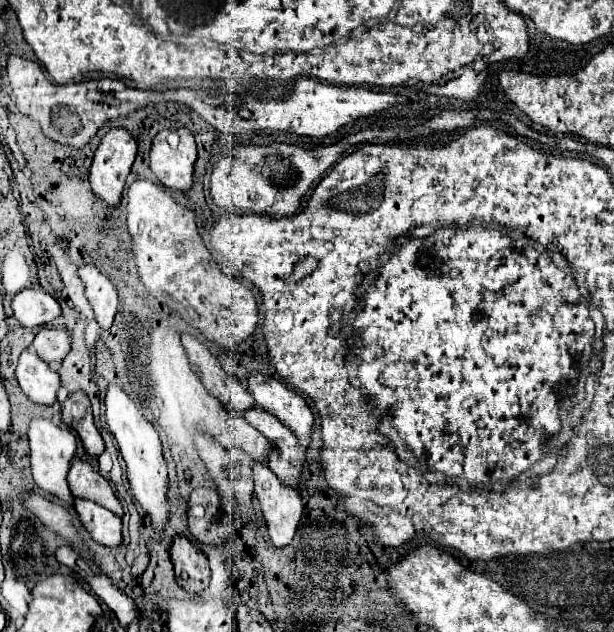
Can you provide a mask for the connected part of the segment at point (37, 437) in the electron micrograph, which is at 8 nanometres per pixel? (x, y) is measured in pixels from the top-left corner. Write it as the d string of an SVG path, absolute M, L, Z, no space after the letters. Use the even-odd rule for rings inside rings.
M34 418L28 426L28 440L30 440L30 462L32 462L32 476L40 490L54 494L66 502L72 502L72 494L66 482L70 460L76 454L76 438L74 432L62 426L56 426L52 420Z

